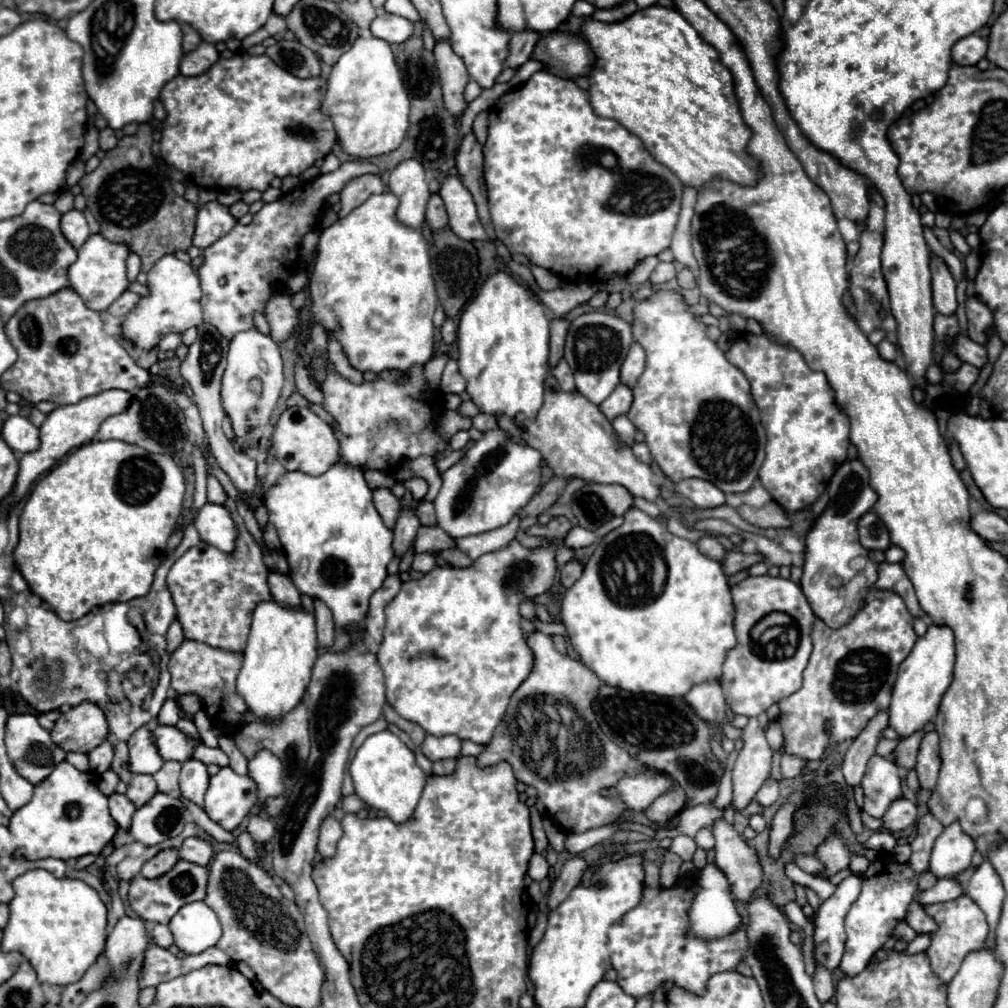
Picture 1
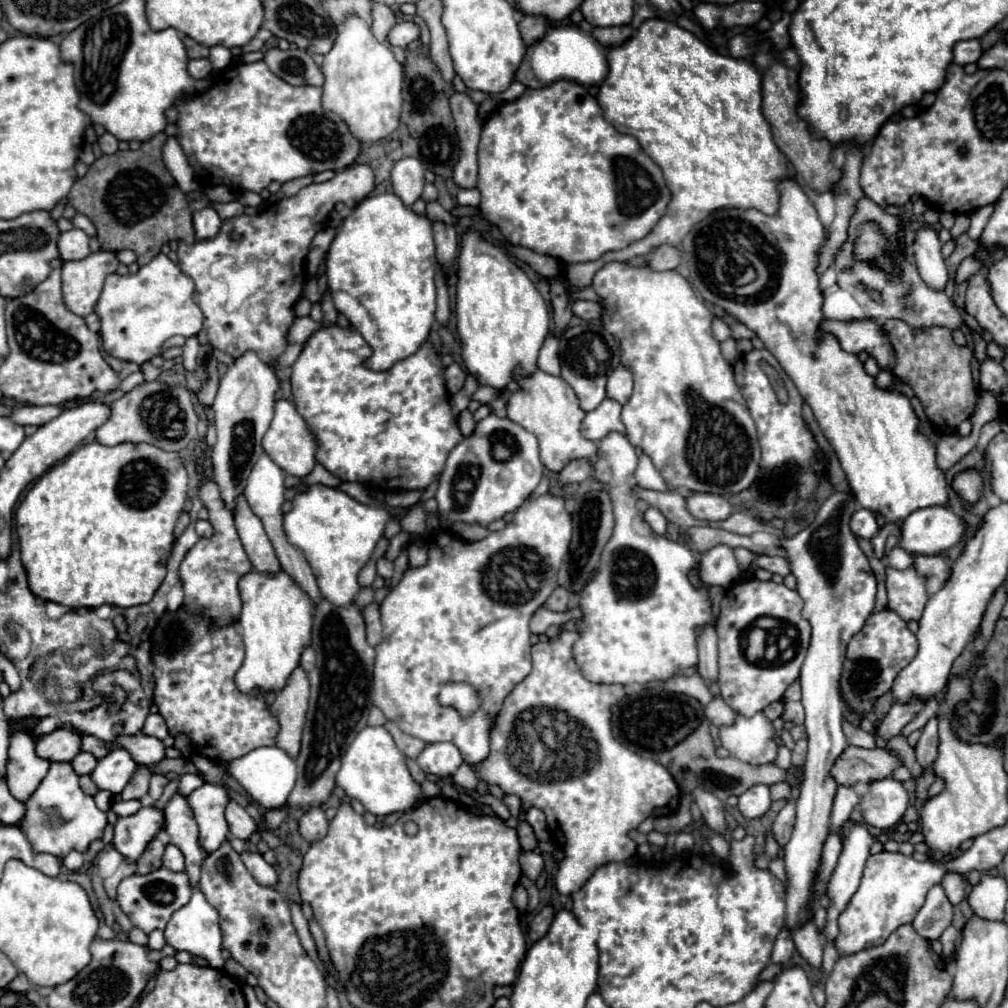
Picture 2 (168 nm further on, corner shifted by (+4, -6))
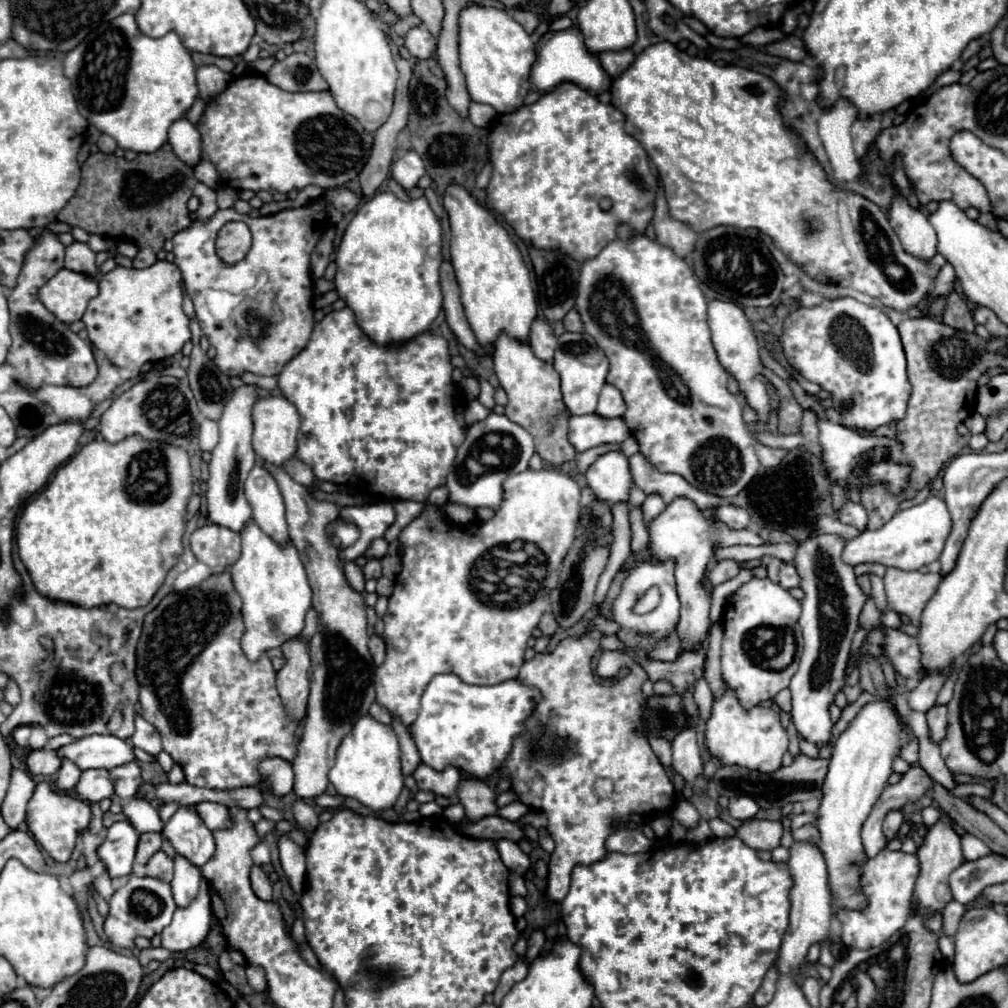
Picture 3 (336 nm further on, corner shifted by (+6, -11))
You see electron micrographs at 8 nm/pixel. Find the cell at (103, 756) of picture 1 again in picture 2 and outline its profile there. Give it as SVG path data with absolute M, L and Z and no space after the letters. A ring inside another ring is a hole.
M78 753L74 759L72 759L72 769L76 771L76 775L90 775L96 767L96 757L90 755L90 753Z

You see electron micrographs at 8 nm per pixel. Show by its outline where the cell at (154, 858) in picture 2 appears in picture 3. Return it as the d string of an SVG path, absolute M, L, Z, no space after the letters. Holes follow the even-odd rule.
M156 832L140 834L140 842L138 842L138 850L136 850L136 862L146 864L160 850L160 842L162 842L162 836Z

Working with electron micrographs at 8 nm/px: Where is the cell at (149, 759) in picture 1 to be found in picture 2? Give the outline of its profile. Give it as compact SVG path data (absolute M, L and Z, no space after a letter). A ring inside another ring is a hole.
M114 749L106 757L98 759L94 773L90 775L98 789L120 793L136 771L136 763L124 749Z

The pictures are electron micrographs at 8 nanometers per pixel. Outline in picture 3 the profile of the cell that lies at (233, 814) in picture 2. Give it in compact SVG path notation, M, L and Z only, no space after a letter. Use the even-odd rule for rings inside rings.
M200 802L194 806L200 814L200 818L204 820L204 824L210 830L224 830L230 828L234 824L230 810L224 804L216 804L216 802Z

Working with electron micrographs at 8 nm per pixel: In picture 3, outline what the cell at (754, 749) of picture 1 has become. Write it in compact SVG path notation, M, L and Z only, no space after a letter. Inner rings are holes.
M726 690L722 698L714 700L712 716L706 722L706 748L710 756L718 756L722 764L736 764L760 772L774 772L782 766L782 756L788 750L788 736L780 726L778 712L764 706L756 706L746 712L738 704L736 696Z

